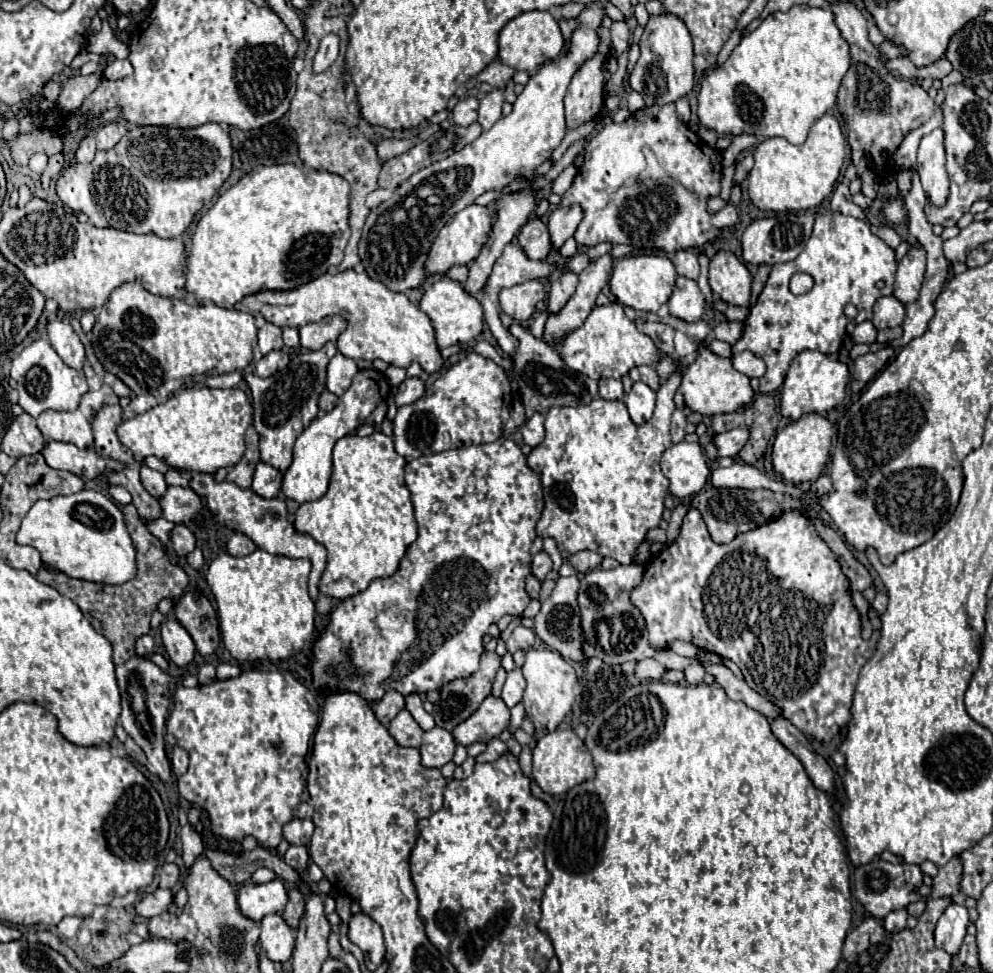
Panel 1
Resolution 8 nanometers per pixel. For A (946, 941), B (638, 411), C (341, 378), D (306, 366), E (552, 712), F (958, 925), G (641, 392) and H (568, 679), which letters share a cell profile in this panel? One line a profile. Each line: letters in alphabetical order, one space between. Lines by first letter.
A F
B G
C
D
E H

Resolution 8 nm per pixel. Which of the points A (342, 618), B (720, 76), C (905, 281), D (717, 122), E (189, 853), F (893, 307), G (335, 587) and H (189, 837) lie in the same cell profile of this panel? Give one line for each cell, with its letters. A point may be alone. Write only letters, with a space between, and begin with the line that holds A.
A
B D
C
E H
F
G

